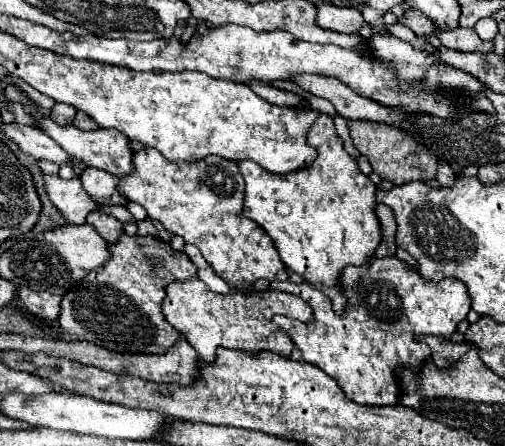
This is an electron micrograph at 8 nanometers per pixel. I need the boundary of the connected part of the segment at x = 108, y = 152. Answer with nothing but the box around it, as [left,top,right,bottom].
[38,118,134,178]

